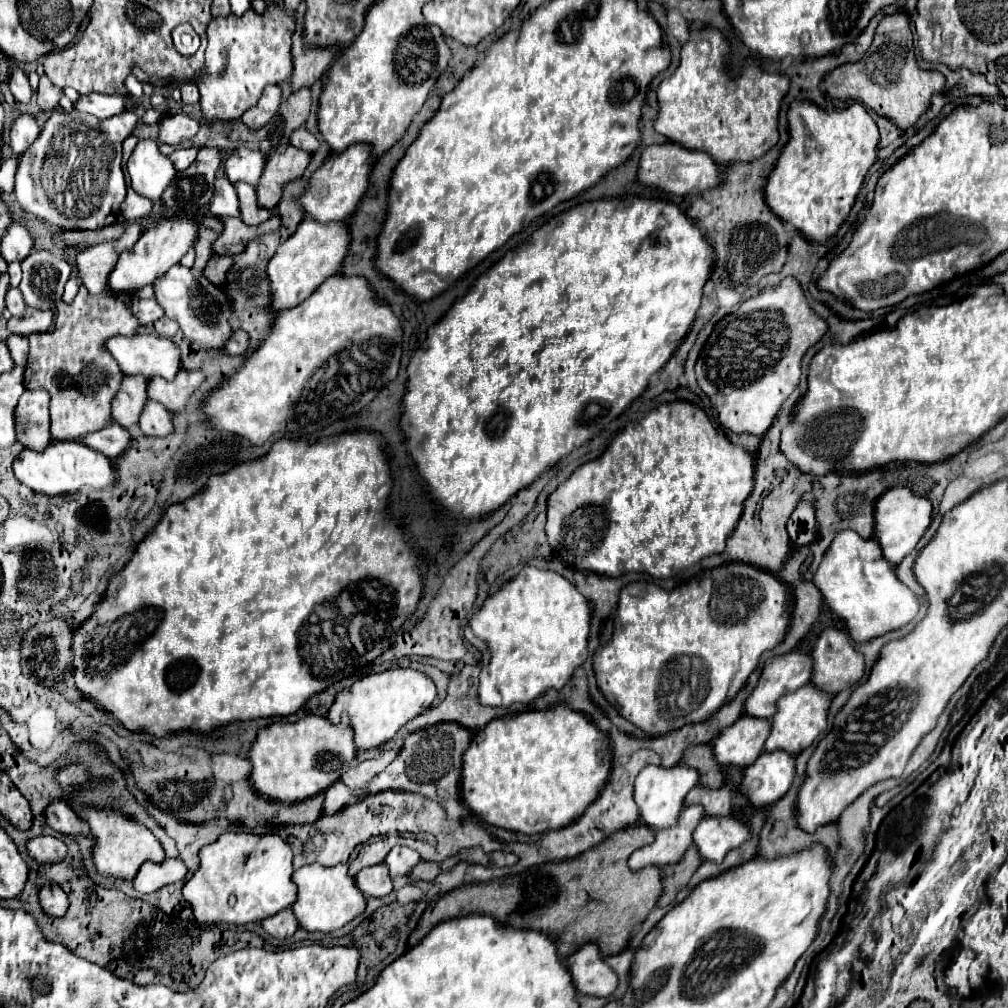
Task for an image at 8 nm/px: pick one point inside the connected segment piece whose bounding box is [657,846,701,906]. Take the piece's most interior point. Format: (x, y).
(678, 875)

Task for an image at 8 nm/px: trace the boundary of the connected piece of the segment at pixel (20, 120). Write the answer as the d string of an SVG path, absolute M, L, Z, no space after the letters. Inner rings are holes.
M23 112L19 114L9 130L9 146L13 150L13 154L21 154L21 150L25 150L25 146L33 144L33 140L39 134L39 124L37 124L37 116L33 112Z

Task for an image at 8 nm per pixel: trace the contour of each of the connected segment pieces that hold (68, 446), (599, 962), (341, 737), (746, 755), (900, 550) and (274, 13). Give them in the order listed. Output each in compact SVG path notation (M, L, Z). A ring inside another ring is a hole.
M55 442L49 444L43 452L23 448L13 462L13 472L17 480L29 486L33 492L49 494L49 496L71 494L79 490L101 490L117 480L111 460L97 450L89 450L87 446L81 446L79 442Z
M583 944L565 960L565 966L579 994L611 996L617 988L617 976L603 962L599 948L595 944Z
M305 716L289 724L271 724L257 732L251 744L249 782L253 790L273 802L305 800L325 792L341 774L355 764L357 748L353 746L353 730L341 724L331 724L325 716Z
M741 716L733 726L723 728L713 740L713 754L717 764L747 766L763 752L765 738L769 736L769 720Z
M895 486L887 490L881 498L875 502L875 540L881 544L883 556L891 566L897 566L921 540L923 532L931 524L933 506L927 498L919 498L911 494L905 486Z
M277 2L267 4L265 14L255 14L249 8L243 16L219 16L209 22L207 36L209 46L205 52L205 68L197 74L197 86L201 92L201 110L207 120L237 120L249 108L253 108L265 86L281 84L293 72L291 36L295 30L295 14L287 12Z

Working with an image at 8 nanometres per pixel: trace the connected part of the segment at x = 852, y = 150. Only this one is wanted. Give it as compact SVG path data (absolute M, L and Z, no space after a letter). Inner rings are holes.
M793 100L789 106L789 142L769 174L765 200L785 222L791 222L805 238L827 242L849 214L863 178L877 160L879 130L861 102L843 110L823 110L809 100Z

